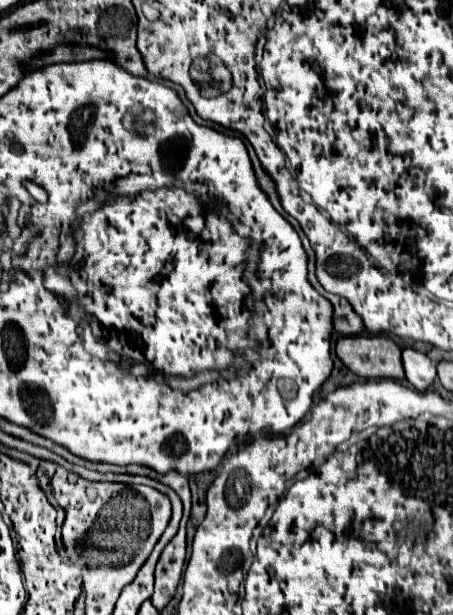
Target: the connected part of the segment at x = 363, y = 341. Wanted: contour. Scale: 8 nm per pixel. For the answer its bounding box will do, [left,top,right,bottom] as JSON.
[337,336,405,380]

